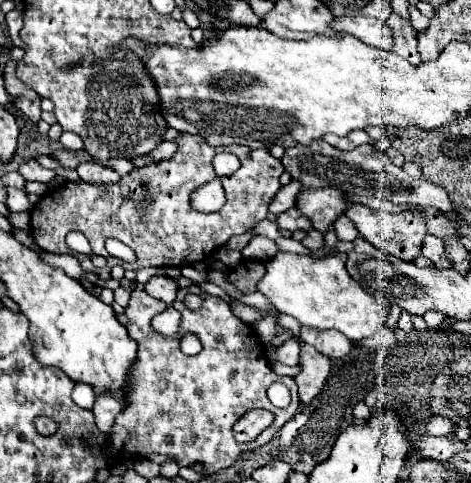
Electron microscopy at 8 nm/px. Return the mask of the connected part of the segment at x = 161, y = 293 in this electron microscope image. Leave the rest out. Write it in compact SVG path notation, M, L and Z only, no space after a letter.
M153 275L153 277L147 281L145 291L147 291L151 297L155 297L155 299L159 299L159 301L165 301L167 305L171 305L171 303L175 301L175 297L177 297L179 285L177 285L177 281L171 279L171 277Z

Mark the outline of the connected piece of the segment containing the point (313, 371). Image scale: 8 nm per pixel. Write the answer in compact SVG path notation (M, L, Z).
M301 343L299 365L301 365L301 371L293 379L299 385L299 399L303 403L309 403L321 393L331 371L331 359L315 351L311 345Z

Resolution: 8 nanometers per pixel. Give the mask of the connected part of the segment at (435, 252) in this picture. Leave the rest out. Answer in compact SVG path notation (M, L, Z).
M427 235L427 237L425 237L425 243L423 243L421 253L423 253L425 257L429 257L429 259L435 263L435 267L439 267L439 269L453 267L453 263L447 259L445 243L443 243L443 239L439 239L439 237Z

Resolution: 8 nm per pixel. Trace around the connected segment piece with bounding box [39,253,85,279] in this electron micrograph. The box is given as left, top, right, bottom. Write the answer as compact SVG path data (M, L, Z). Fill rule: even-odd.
M41 253L39 255L41 261L45 261L47 265L51 265L53 269L63 269L69 277L73 279L81 279L81 275L85 273L79 265L79 261L73 255L49 255L49 253Z

